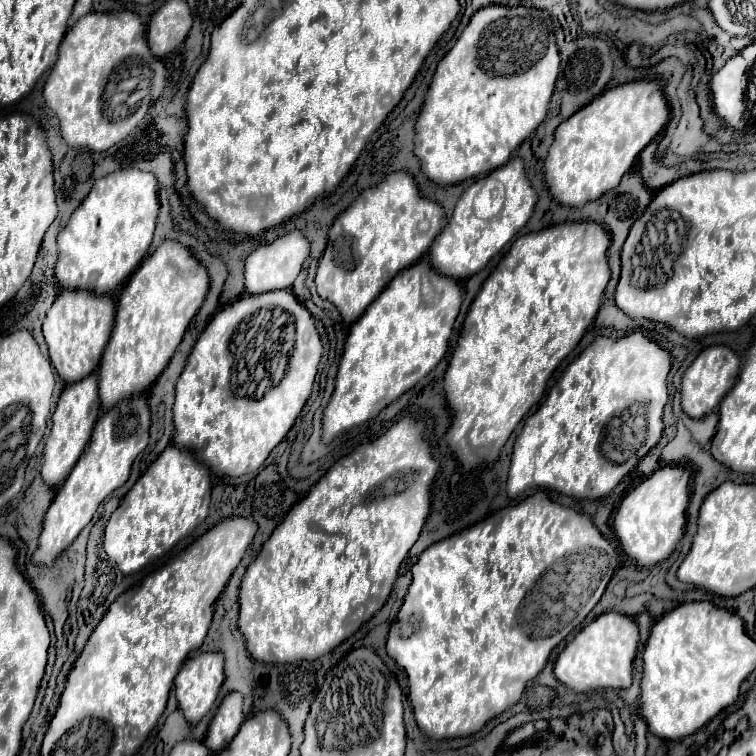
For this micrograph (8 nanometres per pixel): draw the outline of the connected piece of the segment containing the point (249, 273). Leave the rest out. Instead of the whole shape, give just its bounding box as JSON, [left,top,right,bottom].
[245,230,309,294]

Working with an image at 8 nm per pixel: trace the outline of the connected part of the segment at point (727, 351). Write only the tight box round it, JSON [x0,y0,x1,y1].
[681,346,739,418]

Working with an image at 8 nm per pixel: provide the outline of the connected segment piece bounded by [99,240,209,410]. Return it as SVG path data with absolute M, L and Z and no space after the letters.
M165 240L129 278L115 314L113 334L105 346L99 368L101 408L111 410L125 398L145 394L169 364L175 348L199 310L209 288L205 268L189 256L187 248Z

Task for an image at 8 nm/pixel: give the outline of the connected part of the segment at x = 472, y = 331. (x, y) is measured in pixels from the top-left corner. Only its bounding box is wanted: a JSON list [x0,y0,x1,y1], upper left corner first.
[443,222,611,470]

